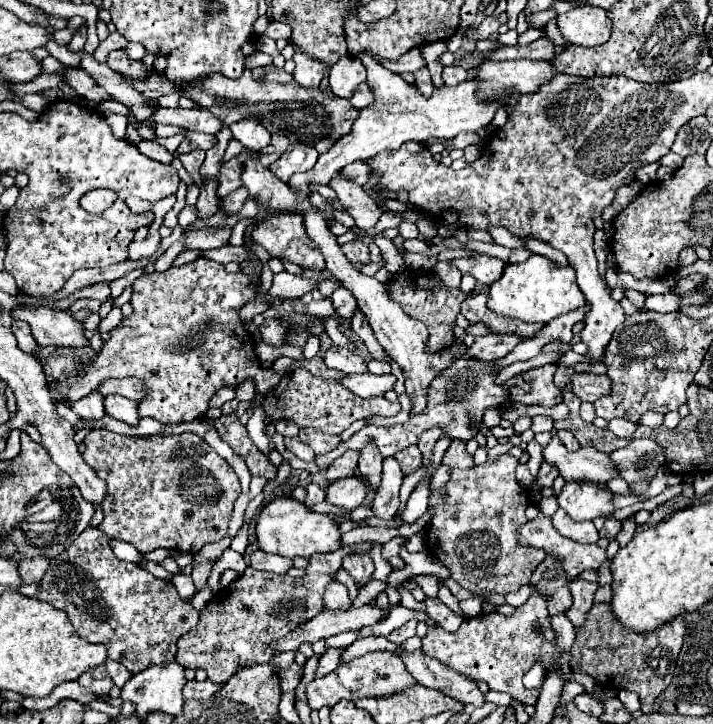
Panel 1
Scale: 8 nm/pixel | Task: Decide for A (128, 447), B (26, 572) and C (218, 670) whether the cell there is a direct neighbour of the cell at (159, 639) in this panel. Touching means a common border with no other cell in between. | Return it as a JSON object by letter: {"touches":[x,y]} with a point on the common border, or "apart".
{"A":{"touches":[103,532]},"B":{"touches":[40,578]},"C":{"touches":[183,635]}}

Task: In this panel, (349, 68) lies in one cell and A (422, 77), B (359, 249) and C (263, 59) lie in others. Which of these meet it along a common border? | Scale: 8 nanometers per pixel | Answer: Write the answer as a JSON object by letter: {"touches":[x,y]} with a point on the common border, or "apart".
{"A":"apart","B":"apart","C":"apart"}

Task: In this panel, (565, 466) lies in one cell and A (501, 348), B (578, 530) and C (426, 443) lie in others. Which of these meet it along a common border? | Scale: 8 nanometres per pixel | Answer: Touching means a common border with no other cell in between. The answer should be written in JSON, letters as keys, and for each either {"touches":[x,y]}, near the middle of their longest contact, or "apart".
{"A":"apart","B":"apart","C":"apart"}

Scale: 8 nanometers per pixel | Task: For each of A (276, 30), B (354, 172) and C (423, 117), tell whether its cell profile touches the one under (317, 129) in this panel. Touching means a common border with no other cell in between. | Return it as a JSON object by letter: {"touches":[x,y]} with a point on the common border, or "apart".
{"A":"apart","B":"apart","C":{"touches":[351,128]}}

